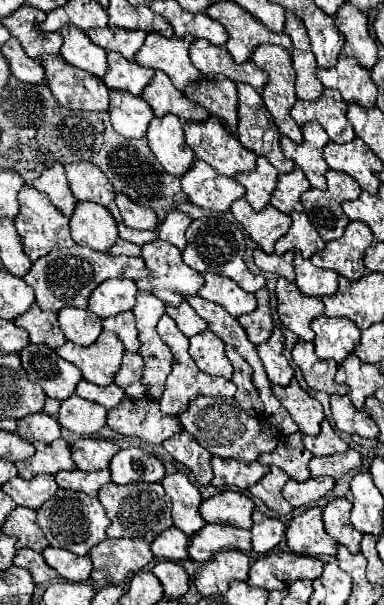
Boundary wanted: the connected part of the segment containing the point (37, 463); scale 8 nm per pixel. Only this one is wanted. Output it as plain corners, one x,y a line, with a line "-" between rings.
59,438
51,444
43,444
43,442
35,442
35,454
29,460
17,462
17,470
21,478
33,478
41,472
45,474
57,474
61,470
75,470
75,462
71,458
71,450
69,444

